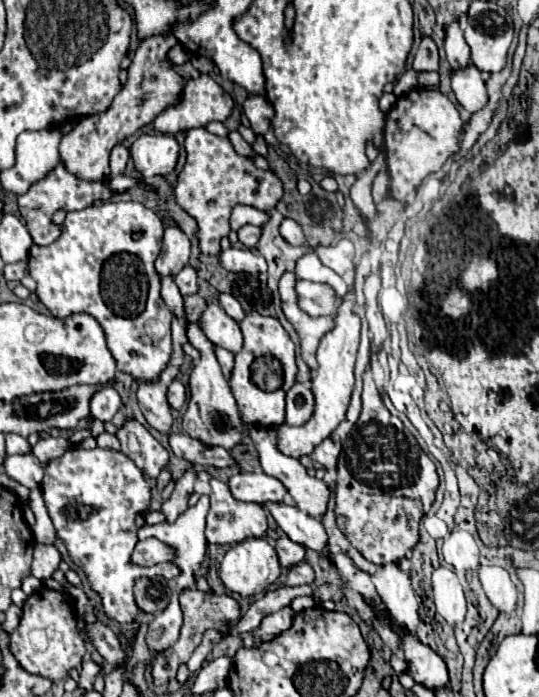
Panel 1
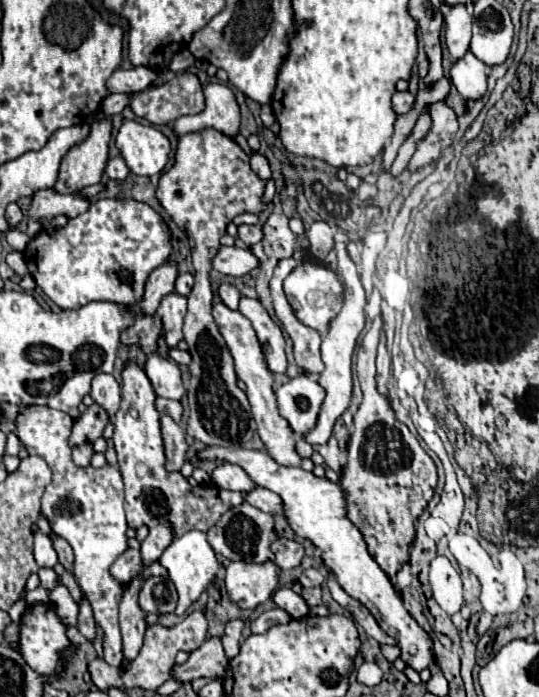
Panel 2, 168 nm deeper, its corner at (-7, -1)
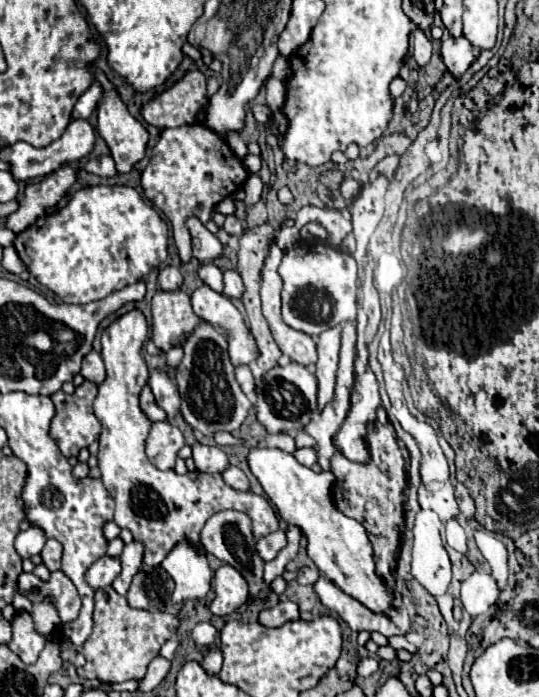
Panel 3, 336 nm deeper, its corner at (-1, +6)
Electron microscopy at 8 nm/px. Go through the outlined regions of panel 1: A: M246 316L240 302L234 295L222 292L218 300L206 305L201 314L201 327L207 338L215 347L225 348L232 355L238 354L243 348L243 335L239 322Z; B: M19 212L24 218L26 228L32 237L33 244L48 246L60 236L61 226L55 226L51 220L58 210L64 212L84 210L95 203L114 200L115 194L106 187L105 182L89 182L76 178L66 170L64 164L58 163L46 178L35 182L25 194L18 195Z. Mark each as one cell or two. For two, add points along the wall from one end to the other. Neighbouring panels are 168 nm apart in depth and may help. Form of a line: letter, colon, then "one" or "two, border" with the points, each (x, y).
A: two, border (217, 301), (227, 313), (238, 323)
B: one

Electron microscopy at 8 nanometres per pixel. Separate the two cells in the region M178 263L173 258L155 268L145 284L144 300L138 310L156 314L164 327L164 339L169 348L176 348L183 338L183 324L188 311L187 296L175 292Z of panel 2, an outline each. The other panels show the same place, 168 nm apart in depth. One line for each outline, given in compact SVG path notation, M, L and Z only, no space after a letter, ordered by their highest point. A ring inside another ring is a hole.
M173 258L155 268L145 284L144 300L140 302L138 310L147 314L156 314L157 308L164 295L175 292L175 283L178 276L178 263Z
M173 292L161 298L156 316L164 327L164 339L169 348L176 348L179 341L184 340L182 329L186 311L188 311L187 296Z

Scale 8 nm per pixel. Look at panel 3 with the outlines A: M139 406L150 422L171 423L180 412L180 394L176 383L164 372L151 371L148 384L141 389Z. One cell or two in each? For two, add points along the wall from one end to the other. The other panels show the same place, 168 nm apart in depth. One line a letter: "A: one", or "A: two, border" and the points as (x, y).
A: two, border (148, 384), (154, 401), (164, 412), (166, 420)

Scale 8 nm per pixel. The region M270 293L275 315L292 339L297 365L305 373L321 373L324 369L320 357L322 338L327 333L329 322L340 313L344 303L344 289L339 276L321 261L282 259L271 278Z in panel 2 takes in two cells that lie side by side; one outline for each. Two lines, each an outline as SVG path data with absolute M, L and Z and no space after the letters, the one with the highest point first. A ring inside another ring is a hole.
M293 258L282 259L277 264L270 281L272 303L276 317L281 321L286 333L292 339L297 365L302 367L305 373L321 373L324 369L324 363L320 357L320 345L323 337L318 331L299 321L290 307L283 288L283 282L289 273L297 267L297 264L300 264L300 261Z
M311 260L309 262L301 261L297 267L289 273L283 282L285 295L289 301L299 321L307 327L318 331L320 335L325 336L329 327L329 322L338 315L343 308L344 289L336 275L329 267L322 264L321 261Z

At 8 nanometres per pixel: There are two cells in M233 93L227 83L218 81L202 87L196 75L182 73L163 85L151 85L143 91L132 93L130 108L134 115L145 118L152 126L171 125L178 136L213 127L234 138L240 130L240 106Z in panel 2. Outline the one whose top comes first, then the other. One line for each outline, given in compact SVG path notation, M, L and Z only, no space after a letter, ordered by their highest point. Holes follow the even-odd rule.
M189 73L177 74L171 81L163 85L151 85L143 91L132 93L130 108L137 117L143 117L152 126L172 125L173 121L185 115L199 113L204 108L202 84L196 75Z
M208 83L202 88L204 108L197 114L181 116L173 121L172 131L178 136L213 127L234 138L240 130L240 106L227 83Z

